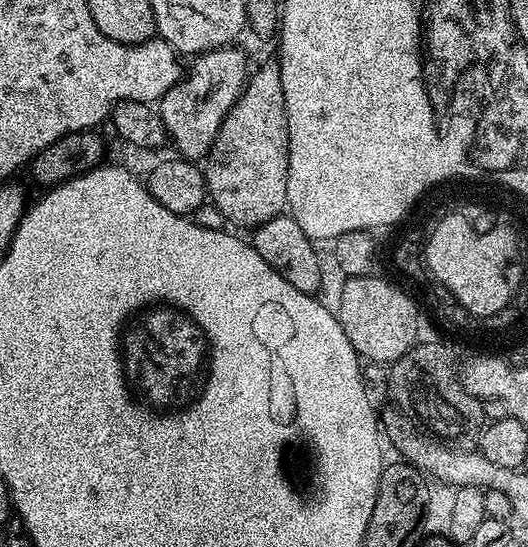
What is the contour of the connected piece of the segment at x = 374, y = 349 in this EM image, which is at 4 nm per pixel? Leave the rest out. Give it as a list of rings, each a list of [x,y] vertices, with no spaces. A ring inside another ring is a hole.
[[[377,273],[355,275],[344,282],[337,295],[335,314],[339,325],[343,325],[343,333],[347,333],[347,341],[351,341],[358,356],[362,360],[372,357],[391,361],[395,357],[408,355],[408,346],[413,338],[414,313],[408,299],[398,294],[397,283],[388,283]]]

